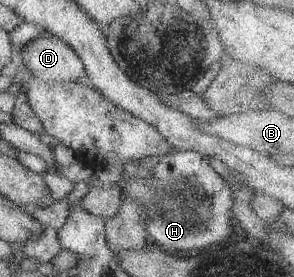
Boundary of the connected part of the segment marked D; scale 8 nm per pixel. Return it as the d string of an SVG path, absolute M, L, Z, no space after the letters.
M44 34L29 42L20 53L31 75L43 82L85 81L80 57L58 37Z

